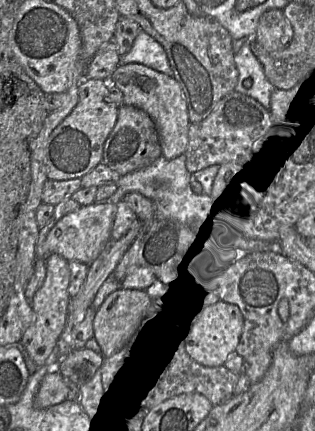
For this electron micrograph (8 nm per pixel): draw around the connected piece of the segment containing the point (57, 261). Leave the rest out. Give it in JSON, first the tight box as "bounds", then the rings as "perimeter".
{"bounds":[19,255,71,367],"perimeter":[[[49,255],[46,258],[45,281],[30,302],[35,318],[23,334],[19,345],[22,348],[22,352],[25,351],[38,367],[42,367],[46,363],[48,364],[52,359],[57,342],[66,327],[71,301],[68,294],[69,283],[69,262],[60,255]]]}

